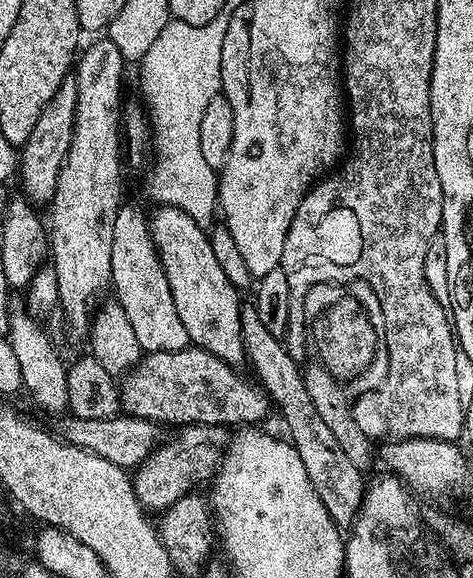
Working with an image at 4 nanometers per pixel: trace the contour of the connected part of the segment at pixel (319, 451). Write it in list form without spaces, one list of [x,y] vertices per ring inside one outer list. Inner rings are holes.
[[[243,305],[241,336],[244,340],[247,361],[249,365],[254,366],[259,378],[257,381],[262,385],[267,397],[284,416],[290,434],[289,441],[304,462],[313,490],[320,496],[324,508],[328,509],[330,518],[340,528],[352,526],[365,494],[364,472],[356,468],[356,464],[345,455],[332,433],[332,428],[321,419],[320,412],[317,412],[308,394],[305,375],[299,361],[287,352],[285,343],[272,330],[264,327],[255,305]]]

